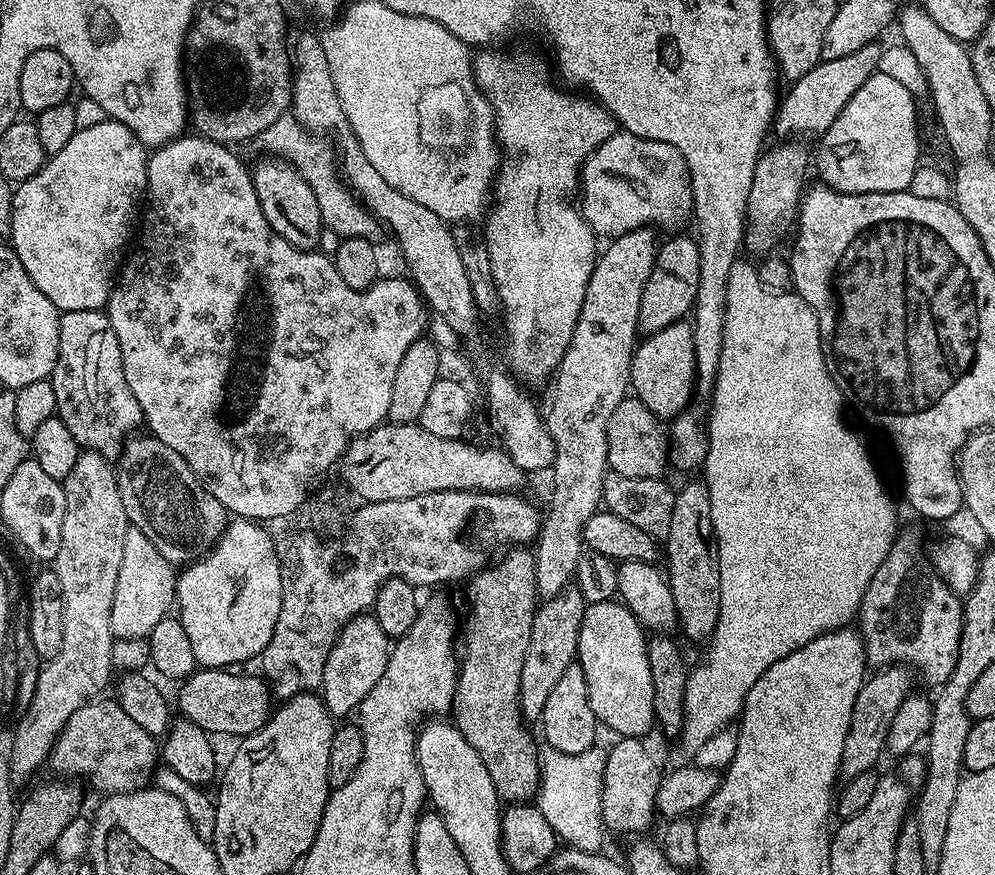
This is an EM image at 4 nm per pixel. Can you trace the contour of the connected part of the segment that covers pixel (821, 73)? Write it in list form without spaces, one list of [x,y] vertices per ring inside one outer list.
[[[873,42],[862,46],[862,50],[854,50],[854,54],[846,54],[846,58],[834,58],[833,60],[826,60],[821,62],[818,66],[814,66],[814,70],[810,70],[806,74],[802,74],[802,78],[791,81],[788,93],[783,93],[782,99],[779,101],[778,107],[776,109],[776,114],[774,117],[774,132],[780,135],[780,138],[788,138],[793,134],[800,134],[796,132],[816,132],[815,134],[823,134],[826,130],[830,130],[830,126],[834,126],[834,118],[838,118],[838,114],[842,114],[842,106],[846,106],[846,102],[850,102],[850,98],[854,98],[855,92],[858,91],[858,86],[862,86],[862,82],[869,80],[880,66],[880,54],[882,51],[881,45],[879,43]]]

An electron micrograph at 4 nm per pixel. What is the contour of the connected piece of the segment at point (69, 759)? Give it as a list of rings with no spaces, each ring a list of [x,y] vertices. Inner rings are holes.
[[[104,699],[91,700],[82,706],[82,710],[74,710],[74,714],[70,714],[52,748],[50,768],[52,764],[55,775],[60,778],[85,776],[100,794],[137,791],[157,767],[157,737],[146,734],[146,730],[142,730],[126,710],[122,710],[119,700]]]

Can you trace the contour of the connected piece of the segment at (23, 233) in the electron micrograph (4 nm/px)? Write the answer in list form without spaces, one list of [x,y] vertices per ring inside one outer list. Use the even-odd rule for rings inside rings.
[[[106,119],[98,122],[98,126],[86,126],[76,131],[74,138],[70,138],[70,142],[66,142],[66,147],[63,150],[51,153],[47,157],[44,168],[38,170],[38,174],[34,174],[34,178],[21,180],[15,185],[10,246],[18,254],[22,266],[26,266],[26,274],[30,274],[30,282],[34,282],[34,286],[38,286],[38,290],[42,290],[42,294],[46,294],[46,298],[50,298],[50,302],[54,302],[54,306],[60,309],[61,312],[100,310],[107,305],[108,295],[112,292],[114,277],[122,264],[122,260],[119,260],[116,255],[124,247],[126,247],[125,249],[129,247],[134,236],[134,225],[137,223],[138,213],[141,211],[142,201],[146,196],[149,155],[149,149],[125,124],[117,120]]]

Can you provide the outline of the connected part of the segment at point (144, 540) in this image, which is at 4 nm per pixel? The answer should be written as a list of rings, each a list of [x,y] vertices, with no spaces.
[[[129,527],[126,543],[119,566],[118,581],[114,590],[114,604],[111,606],[111,630],[115,639],[145,639],[154,626],[171,611],[176,597],[176,570],[168,560],[159,554],[157,547],[137,528]]]

